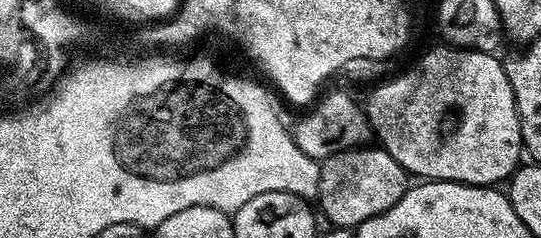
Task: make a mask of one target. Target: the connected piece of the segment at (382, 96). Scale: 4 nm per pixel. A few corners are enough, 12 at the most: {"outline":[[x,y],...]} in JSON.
{"outline":[[427,52],[372,88],[418,180],[504,184],[523,159],[505,64]]}

